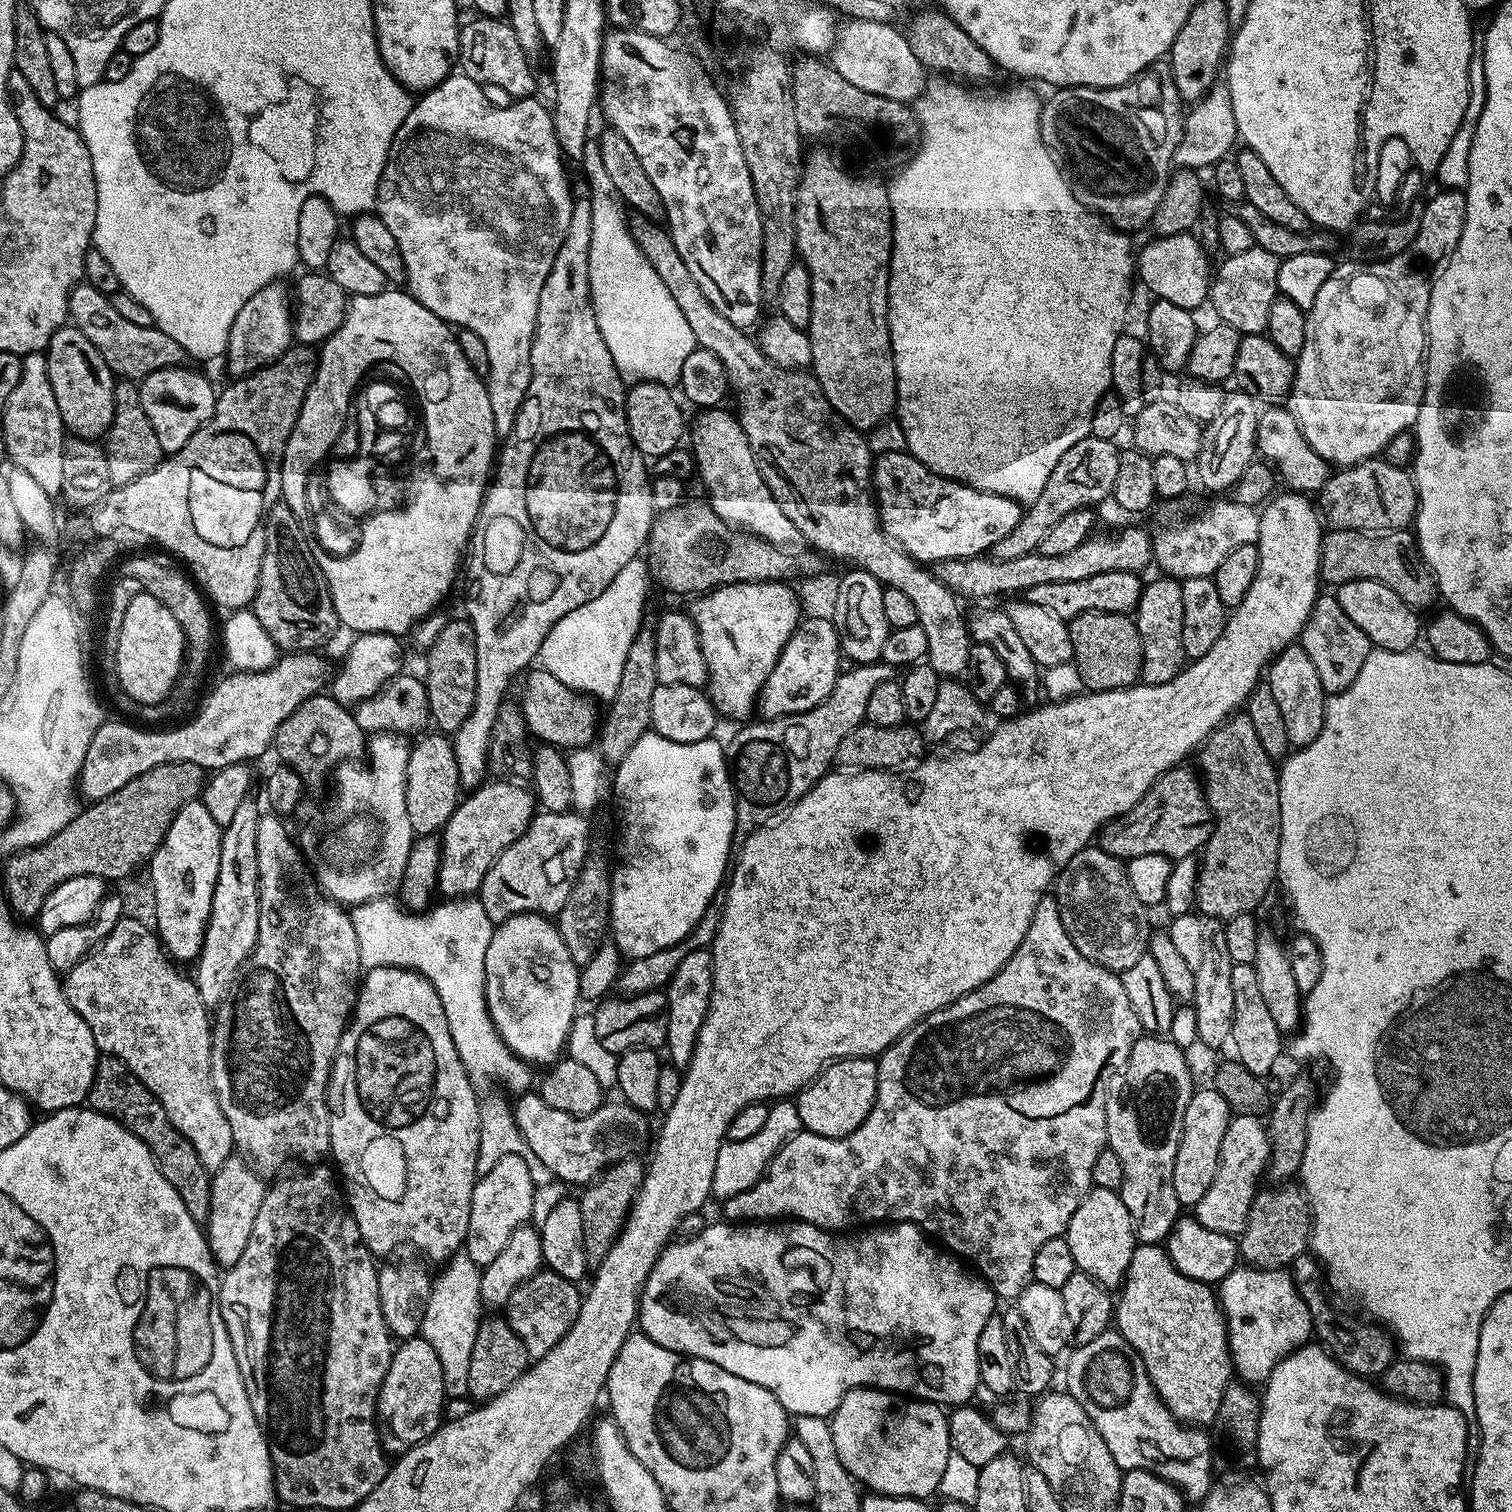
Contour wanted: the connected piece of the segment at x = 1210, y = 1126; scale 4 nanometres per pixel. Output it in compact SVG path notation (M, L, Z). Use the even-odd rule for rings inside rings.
M1215 1086L1197 1087L1190 1102L1186 1102L1186 1118L1182 1126L1182 1138L1178 1142L1178 1154L1174 1158L1174 1194L1178 1194L1181 1206L1194 1206L1210 1190L1214 1174L1218 1170L1218 1158L1222 1150L1222 1138L1226 1126L1233 1118L1232 1108L1218 1094Z

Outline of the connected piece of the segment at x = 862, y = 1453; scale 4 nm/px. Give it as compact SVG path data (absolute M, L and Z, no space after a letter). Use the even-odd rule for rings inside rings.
M852 1388L842 1399L830 1417L834 1434L834 1450L842 1458L842 1466L865 1489L881 1496L912 1496L924 1500L946 1480L948 1455L952 1443L948 1433L948 1418L941 1405L927 1400L905 1398L895 1392L885 1392L882 1388Z

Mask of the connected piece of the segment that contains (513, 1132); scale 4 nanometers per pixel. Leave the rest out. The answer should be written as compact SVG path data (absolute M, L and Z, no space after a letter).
M385 898L371 900L355 905L350 915L354 922L354 934L358 937L358 958L361 969L370 968L411 968L421 972L426 979L438 990L438 998L442 998L442 1008L446 1010L446 1022L450 1022L450 1038L454 1038L454 1046L462 1058L462 1066L472 1083L472 1089L480 1097L480 1153L476 1163L477 1177L490 1174L494 1166L502 1158L517 1156L526 1162L530 1170L530 1178L536 1186L546 1186L553 1180L550 1166L545 1166L530 1150L530 1145L516 1125L512 1113L512 1104L504 1096L495 1092L496 1084L505 1084L512 1094L523 1094L533 1087L533 1065L514 1055L506 1046L506 1042L498 1034L492 1015L488 1013L486 1002L486 946L490 946L492 920L486 918L486 910L482 910L479 898L448 898L443 901L441 908L433 907L423 914L406 914L395 899Z

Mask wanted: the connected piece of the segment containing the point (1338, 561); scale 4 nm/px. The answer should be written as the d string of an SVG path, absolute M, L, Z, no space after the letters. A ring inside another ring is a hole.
M1332 530L1324 537L1324 545L1320 547L1320 579L1325 585L1339 586L1355 580L1373 580L1382 582L1382 586L1390 586L1402 602L1411 608L1423 610L1438 600L1436 576L1432 573L1428 563L1422 558L1420 547L1416 544L1416 537L1411 531L1399 532L1359 532L1358 530Z

